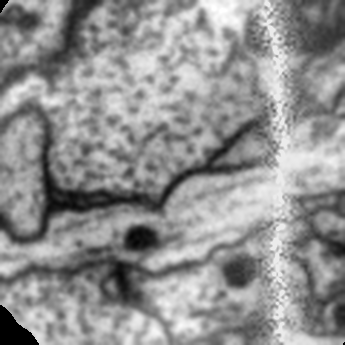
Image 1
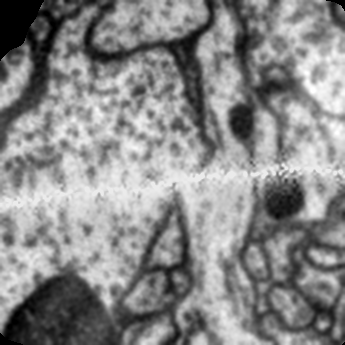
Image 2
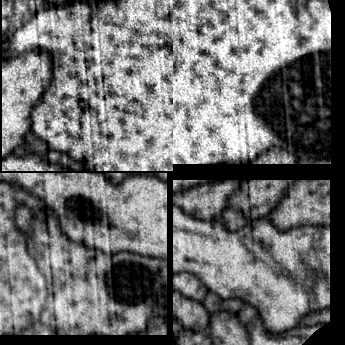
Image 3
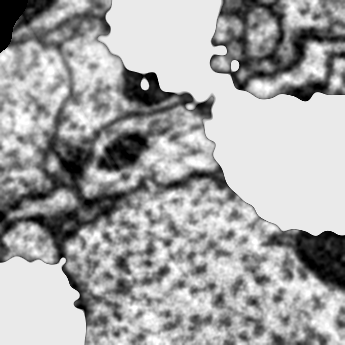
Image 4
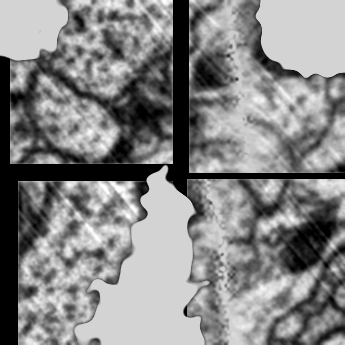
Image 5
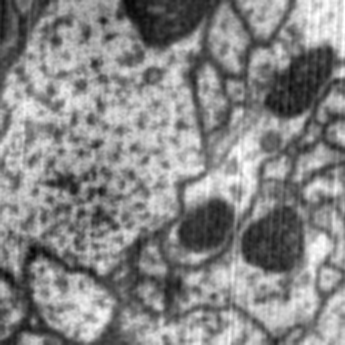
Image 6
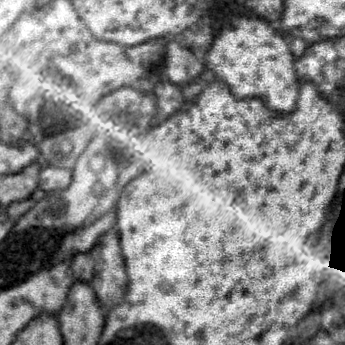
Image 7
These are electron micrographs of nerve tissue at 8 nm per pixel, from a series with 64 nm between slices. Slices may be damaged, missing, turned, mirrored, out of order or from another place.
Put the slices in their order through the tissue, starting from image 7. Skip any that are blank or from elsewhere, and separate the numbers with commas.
7, 6, 5, 4, 3, 2, 1

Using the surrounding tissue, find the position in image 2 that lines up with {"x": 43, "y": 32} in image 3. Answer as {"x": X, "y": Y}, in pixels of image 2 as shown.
{"x": 77, "y": 33}

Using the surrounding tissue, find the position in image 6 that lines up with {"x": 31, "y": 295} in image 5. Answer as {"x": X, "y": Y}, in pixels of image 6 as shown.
{"x": 18, "y": 108}

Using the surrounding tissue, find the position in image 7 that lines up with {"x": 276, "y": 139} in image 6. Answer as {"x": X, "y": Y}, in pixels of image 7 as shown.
{"x": 49, "y": 207}

